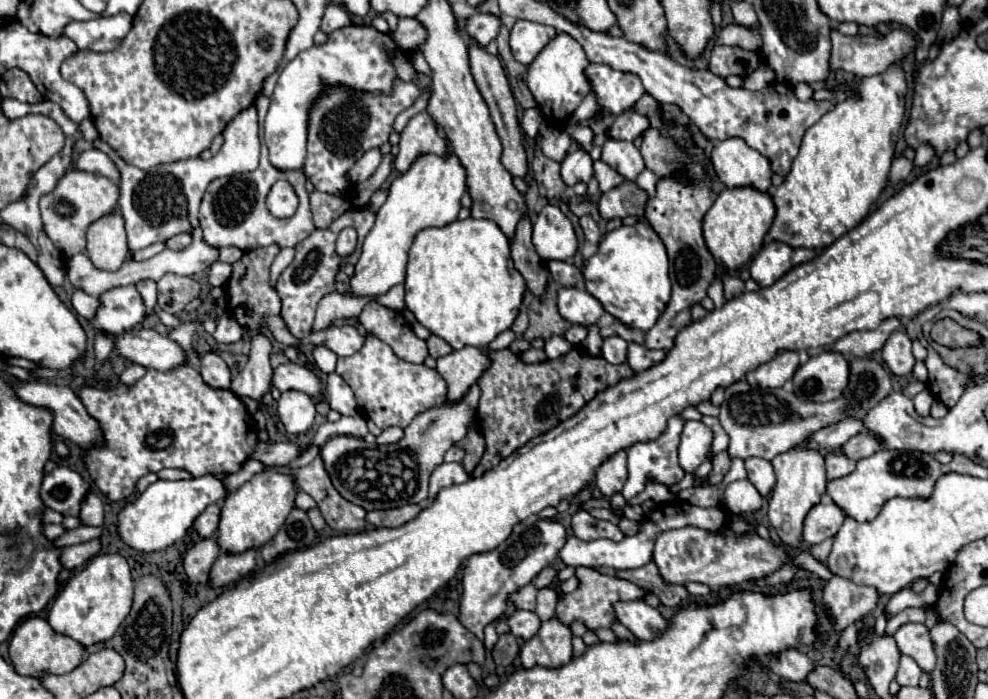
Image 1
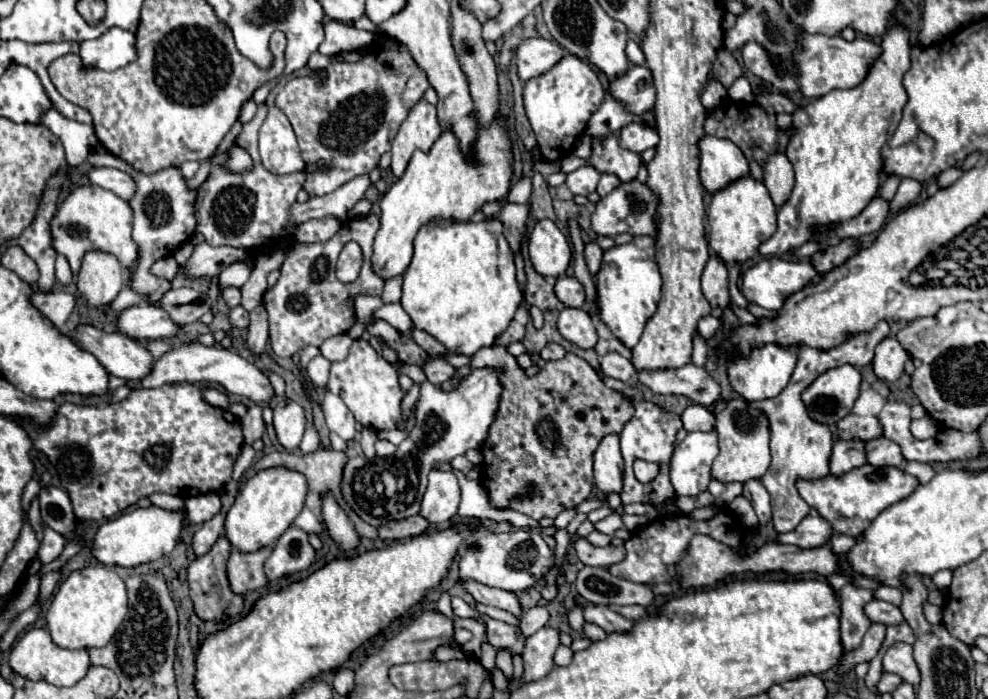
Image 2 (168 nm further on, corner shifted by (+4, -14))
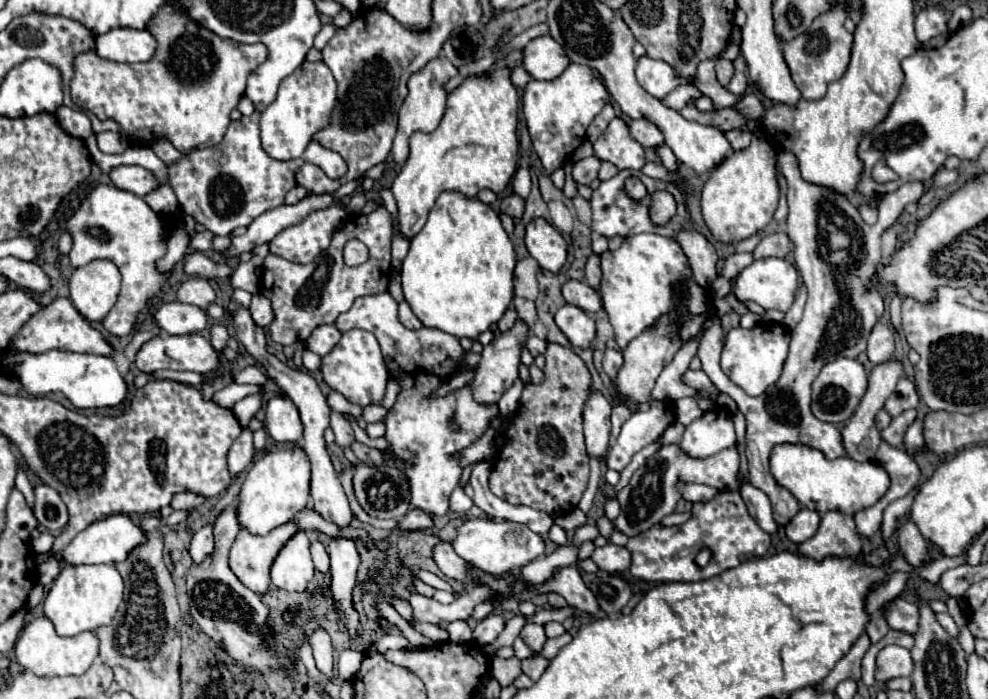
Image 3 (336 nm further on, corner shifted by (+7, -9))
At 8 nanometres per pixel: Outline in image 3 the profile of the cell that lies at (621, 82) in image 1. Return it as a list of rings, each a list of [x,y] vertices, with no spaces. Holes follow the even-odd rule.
[[[640,57],[636,63],[636,79],[644,91],[648,91],[652,97],[662,99],[678,85],[686,83],[684,79],[678,79],[668,63],[662,63],[658,59]]]

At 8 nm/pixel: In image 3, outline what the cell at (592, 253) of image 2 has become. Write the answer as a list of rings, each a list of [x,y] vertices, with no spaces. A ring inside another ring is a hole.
[[[592,253],[586,261],[586,281],[592,289],[598,289],[600,287],[600,277],[602,277],[602,273],[600,273],[600,255]]]

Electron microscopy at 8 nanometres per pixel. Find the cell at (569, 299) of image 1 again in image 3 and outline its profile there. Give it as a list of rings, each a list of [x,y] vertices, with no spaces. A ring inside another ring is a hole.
[[[562,305],[556,311],[556,323],[574,347],[582,347],[582,349],[592,347],[592,339],[596,335],[596,325],[594,325],[594,319],[580,307]]]

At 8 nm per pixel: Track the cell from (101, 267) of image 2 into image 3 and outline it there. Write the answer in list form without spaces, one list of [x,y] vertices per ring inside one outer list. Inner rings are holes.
[[[108,259],[90,261],[70,277],[70,299],[88,321],[102,321],[120,293],[120,271]]]

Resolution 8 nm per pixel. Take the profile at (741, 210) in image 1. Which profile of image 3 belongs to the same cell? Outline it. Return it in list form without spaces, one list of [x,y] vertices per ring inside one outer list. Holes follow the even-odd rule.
[[[754,135],[748,149],[730,153],[724,159],[724,163],[718,165],[710,173],[710,179],[706,181],[706,185],[702,189],[702,215],[704,215],[704,221],[710,229],[710,233],[714,235],[714,239],[718,239],[724,245],[738,243],[742,239],[748,239],[748,237],[764,231],[766,225],[770,225],[774,211],[778,207],[778,181],[776,181],[774,165],[776,165],[776,151],[774,151],[772,141],[766,137],[760,137],[760,135]]]

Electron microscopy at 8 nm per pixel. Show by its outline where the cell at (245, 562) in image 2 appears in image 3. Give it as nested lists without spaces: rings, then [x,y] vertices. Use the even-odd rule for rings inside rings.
[[[284,523],[266,537],[250,535],[246,529],[240,529],[230,549],[230,569],[234,575],[254,593],[266,593],[270,587],[270,563],[296,529],[294,523]]]

